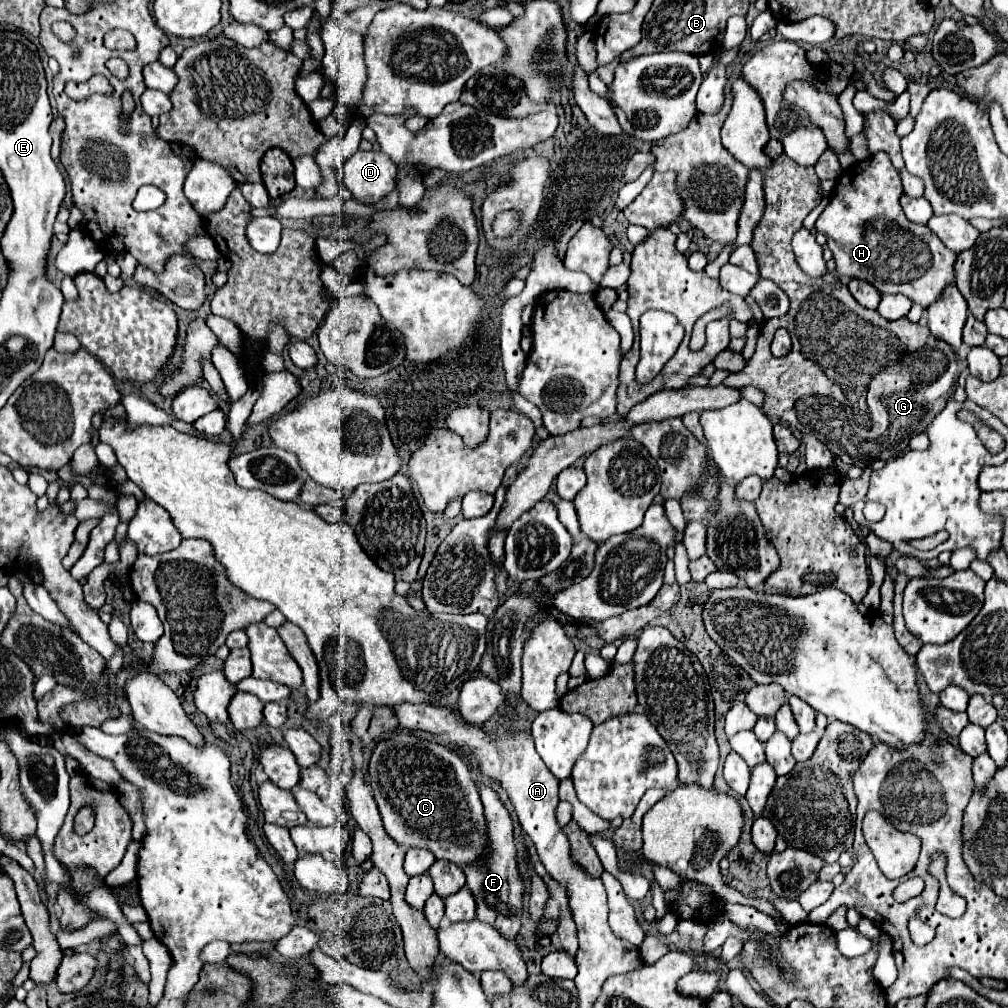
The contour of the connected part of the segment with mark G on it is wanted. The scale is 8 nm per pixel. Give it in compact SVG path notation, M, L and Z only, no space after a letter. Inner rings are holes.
M782 154L782 156L778 156L778 158L772 162L770 168L762 170L762 174L764 174L764 200L766 200L766 208L764 208L762 220L760 220L760 222L756 224L756 228L754 228L752 250L754 250L756 260L758 260L758 266L760 266L760 276L772 280L776 286L780 286L780 288L788 294L788 298L790 298L790 314L786 314L784 318L766 320L766 322L762 324L760 336L758 336L758 346L756 346L754 356L748 360L748 364L744 366L742 372L730 374L730 376L724 380L724 384L726 384L726 386L734 386L734 388L740 388L740 386L756 386L756 388L762 388L764 394L768 396L766 402L764 402L764 414L780 418L782 422L786 422L788 426L792 426L792 428L798 430L798 432L814 434L814 436L816 436L820 442L824 442L824 444L830 448L830 452L832 452L836 458L840 458L844 464L852 464L852 466L866 468L866 466L870 466L870 464L876 462L876 460L890 460L890 458L894 458L894 456L906 452L906 450L908 450L910 438L916 436L916 434L926 432L926 428L928 428L930 422L936 418L936 414L940 414L940 412L944 410L946 402L952 398L952 394L954 394L954 390L956 390L956 380L958 380L958 356L954 354L954 350L950 348L950 344L946 344L944 340L934 338L926 326L914 324L914 322L910 322L908 318L890 322L890 320L882 318L876 310L868 310L868 308L860 306L860 304L852 298L852 294L848 292L848 288L846 288L838 278L834 278L832 274L826 274L826 276L816 278L816 280L814 280L814 278L806 278L806 274L802 274L800 266L796 264L796 258L794 258L794 252L792 252L792 238L794 233L802 226L802 220L820 204L820 198L818 198L818 184L820 184L820 180L818 180L818 176L816 176L816 170L814 170L812 166L800 166L800 164L796 164L794 160L790 160L790 158L786 158L786 156ZM778 328L786 328L786 330L790 332L790 336L792 336L792 350L790 350L790 354L786 354L786 356L782 356L782 358L774 358L772 352L770 352L770 342L772 342L774 332L776 332Z

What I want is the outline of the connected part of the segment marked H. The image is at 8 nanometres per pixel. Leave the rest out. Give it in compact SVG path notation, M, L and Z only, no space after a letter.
M874 154L862 162L842 170L836 178L830 202L816 220L816 232L828 238L828 248L836 260L836 272L846 278L858 278L870 282L882 294L904 294L920 306L930 306L948 284L954 284L954 260L956 254L942 246L942 240L930 232L928 226L910 222L900 206L902 182L898 170L892 166L886 154Z

